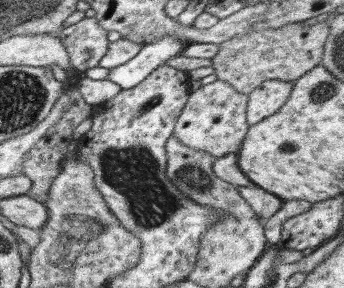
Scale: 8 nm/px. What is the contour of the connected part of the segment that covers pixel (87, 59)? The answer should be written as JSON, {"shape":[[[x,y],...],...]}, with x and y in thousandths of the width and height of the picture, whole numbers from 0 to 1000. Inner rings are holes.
{"shape":[[[276,56],[247,59],[172,111],[169,125],[192,163],[212,240],[241,250],[288,222],[320,153],[311,111],[288,90]]]}

